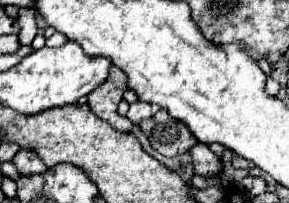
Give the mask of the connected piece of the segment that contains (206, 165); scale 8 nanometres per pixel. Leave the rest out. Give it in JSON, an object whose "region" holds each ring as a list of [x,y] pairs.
{"region":[[[200,142],[194,144],[190,148],[190,156],[192,156],[192,164],[194,164],[194,174],[214,176],[222,168],[218,156],[206,144],[200,144]]]}

